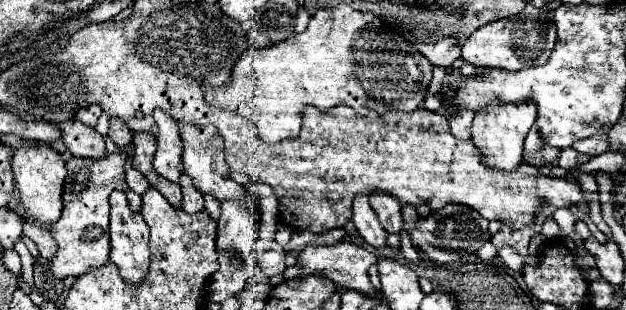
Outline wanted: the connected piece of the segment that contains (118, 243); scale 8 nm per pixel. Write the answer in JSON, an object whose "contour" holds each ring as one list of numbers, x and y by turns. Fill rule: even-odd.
{"contour":[[114,191,110,195,110,259,120,269,124,281,142,281,144,273,148,271,148,225,138,211,130,209,124,191]]}

